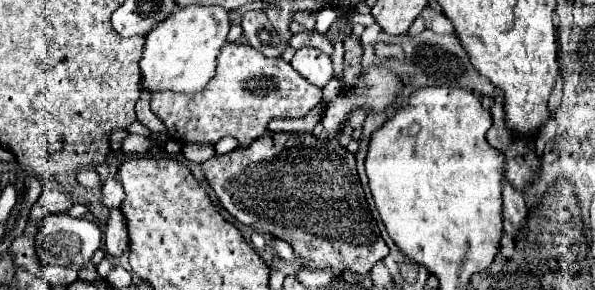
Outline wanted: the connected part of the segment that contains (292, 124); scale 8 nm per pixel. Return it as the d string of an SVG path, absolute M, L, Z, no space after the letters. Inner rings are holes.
M320 103L318 107L314 107L308 115L300 117L300 119L272 119L268 123L268 131L288 131L288 133L306 133L312 131L316 123L320 123L324 113L324 103Z

